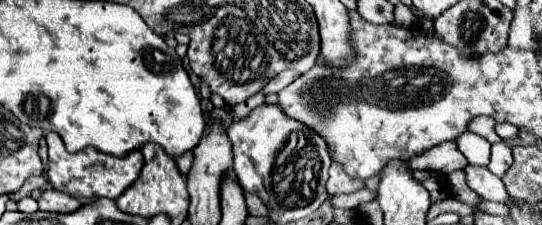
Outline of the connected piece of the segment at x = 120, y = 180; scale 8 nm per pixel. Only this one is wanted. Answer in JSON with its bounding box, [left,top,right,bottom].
[46,132,142,204]

